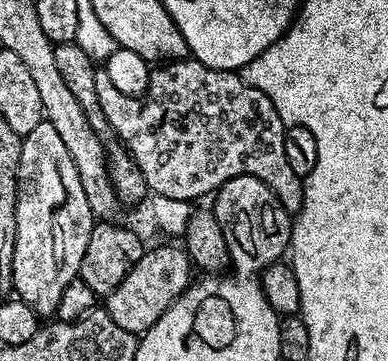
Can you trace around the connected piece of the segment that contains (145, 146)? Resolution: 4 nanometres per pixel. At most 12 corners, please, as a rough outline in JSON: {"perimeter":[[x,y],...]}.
{"perimeter":[[188,56],[146,94],[96,73],[147,189],[191,204],[253,176],[294,216],[273,100]]}

